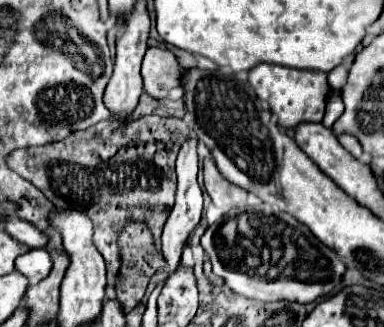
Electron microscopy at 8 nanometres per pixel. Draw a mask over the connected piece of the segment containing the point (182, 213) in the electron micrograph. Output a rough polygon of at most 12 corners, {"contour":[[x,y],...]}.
{"contour":[[197,138],[177,154],[177,194],[161,252],[169,272],[201,222]]}

